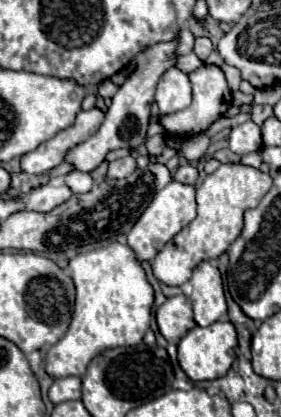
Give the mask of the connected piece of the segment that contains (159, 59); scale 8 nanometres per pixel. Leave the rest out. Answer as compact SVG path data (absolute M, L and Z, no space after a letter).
M174 36L170 42L158 42L150 48L144 48L134 56L136 68L126 76L124 84L118 88L118 92L112 96L112 104L106 110L104 122L100 130L90 136L86 142L78 144L74 150L68 152L66 160L76 166L80 172L92 172L104 162L104 156L110 150L116 148L136 148L140 144L145 144L147 151L152 155L159 155L166 148L164 139L161 135L148 137L148 124L150 124L150 106L154 102L154 90L160 80L160 76L176 66L176 56L178 56L178 36Z

